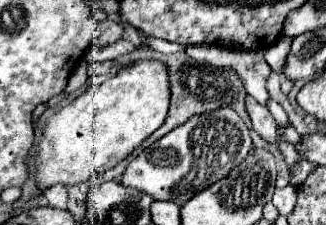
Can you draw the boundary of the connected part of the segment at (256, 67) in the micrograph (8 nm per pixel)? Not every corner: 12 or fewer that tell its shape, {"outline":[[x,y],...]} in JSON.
{"outline":[[196,45],[196,61],[232,67],[248,95],[268,103],[270,67],[262,51]]}

